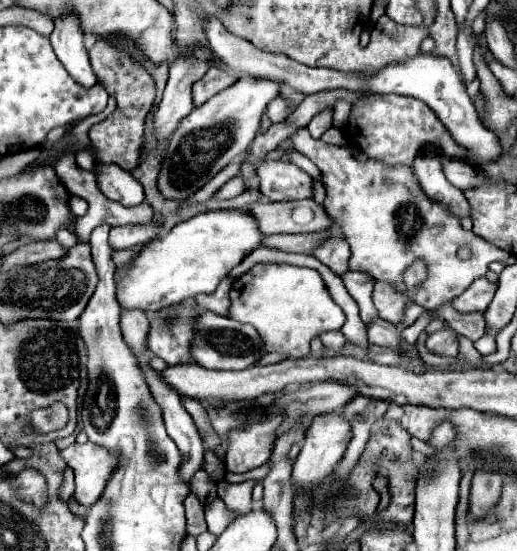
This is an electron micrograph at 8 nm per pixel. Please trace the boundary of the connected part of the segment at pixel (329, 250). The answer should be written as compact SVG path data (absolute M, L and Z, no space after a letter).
M331 228L327 230L329 238L325 238L315 250L313 256L317 260L321 260L323 264L327 264L337 276L341 276L343 272L347 272L347 258L349 258L349 250L347 250L347 242L343 242L341 236L337 236Z

